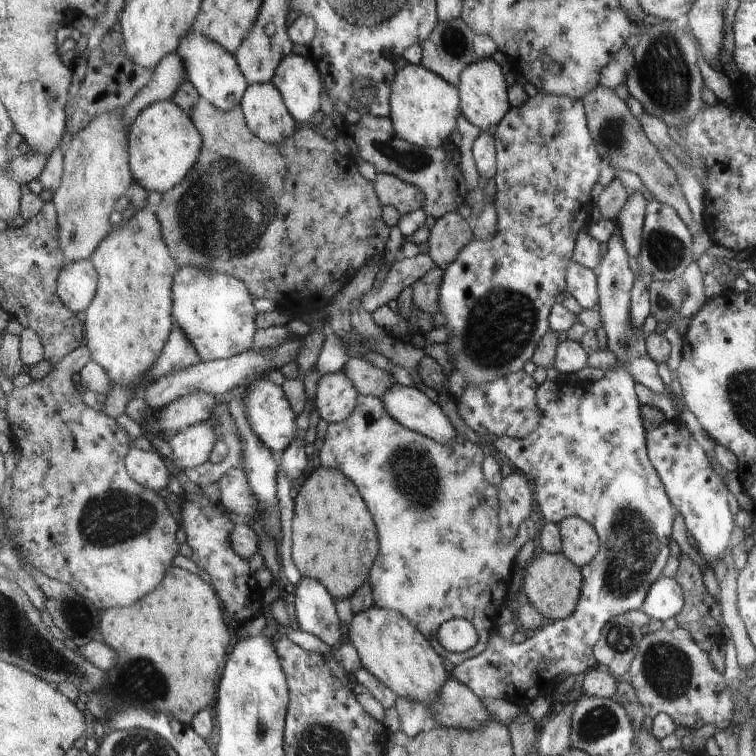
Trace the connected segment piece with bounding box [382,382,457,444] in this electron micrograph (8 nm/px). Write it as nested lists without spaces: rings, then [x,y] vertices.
[[[396,382],[382,396],[382,402],[408,430],[418,431],[440,443],[457,441],[456,428],[430,393]]]

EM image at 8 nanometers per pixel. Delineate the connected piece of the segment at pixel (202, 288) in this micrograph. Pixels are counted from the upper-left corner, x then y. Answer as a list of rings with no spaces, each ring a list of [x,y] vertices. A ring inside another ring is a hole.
[[[199,266],[181,267],[177,272],[174,290],[174,318],[180,322],[184,334],[188,336],[190,342],[197,346],[204,362],[224,360],[244,353],[246,350],[253,349],[254,335],[254,316],[256,310],[252,306],[252,298],[248,294],[248,287],[233,275],[220,273],[218,271],[202,270]]]

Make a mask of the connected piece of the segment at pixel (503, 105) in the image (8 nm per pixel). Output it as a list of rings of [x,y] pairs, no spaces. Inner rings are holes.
[[[493,58],[477,59],[472,65],[461,73],[460,85],[462,110],[465,112],[464,118],[479,128],[481,132],[494,129],[496,124],[506,116],[510,105],[509,98],[506,98],[506,82],[504,82],[504,72],[496,64]]]

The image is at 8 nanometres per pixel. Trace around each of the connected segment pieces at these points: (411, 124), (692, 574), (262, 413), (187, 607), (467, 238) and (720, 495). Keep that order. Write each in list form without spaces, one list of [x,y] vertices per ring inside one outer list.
[[[421,64],[398,68],[390,97],[390,110],[393,112],[389,119],[396,134],[411,143],[414,150],[440,148],[456,124],[458,108],[460,98],[452,83],[446,82],[433,71],[426,70]]]
[[[683,552],[679,555],[680,564],[675,575],[676,582],[680,583],[684,597],[684,608],[677,614],[677,624],[681,629],[689,630],[696,642],[708,653],[714,646],[724,647],[727,638],[722,634],[720,628],[721,614],[720,605],[714,596],[704,585],[702,579],[702,571],[700,566],[696,564],[688,555]]]
[[[268,378],[257,380],[246,392],[245,409],[246,418],[249,418],[250,426],[253,427],[254,434],[262,439],[271,451],[280,454],[282,450],[289,448],[298,436],[304,436],[304,432],[296,428],[297,413],[293,410],[292,403],[284,393],[284,387],[276,385]]]
[[[175,564],[172,568],[174,570],[166,574],[166,582],[162,582],[162,586],[154,590],[150,598],[144,598],[132,608],[114,607],[103,613],[101,633],[105,642],[120,654],[116,668],[108,671],[110,678],[106,678],[106,686],[102,686],[90,698],[92,712],[98,716],[98,721],[106,725],[118,712],[129,706],[142,706],[146,710],[172,714],[180,722],[192,725],[197,714],[210,707],[218,696],[218,664],[224,660],[230,640],[218,604],[218,594],[200,575]]]
[[[454,211],[442,218],[430,221],[427,240],[428,254],[436,267],[449,265],[458,258],[473,241],[473,228],[469,219],[465,219]]]
[[[665,420],[656,430],[648,431],[648,455],[650,462],[661,475],[665,490],[669,492],[674,506],[682,514],[687,531],[696,542],[695,550],[711,568],[712,561],[723,561],[722,554],[730,544],[734,530],[732,512],[728,508],[726,484],[712,470],[704,450],[696,444],[692,434],[686,430],[682,420]]]

